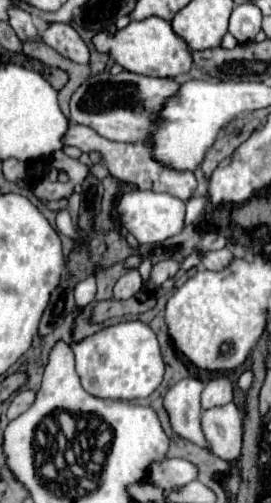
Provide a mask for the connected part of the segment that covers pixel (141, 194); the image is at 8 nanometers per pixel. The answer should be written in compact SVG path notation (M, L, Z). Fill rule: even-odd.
M128 191L118 195L116 199L116 221L132 233L138 243L160 243L180 233L184 229L184 201L168 195L168 193L154 193L154 191Z

